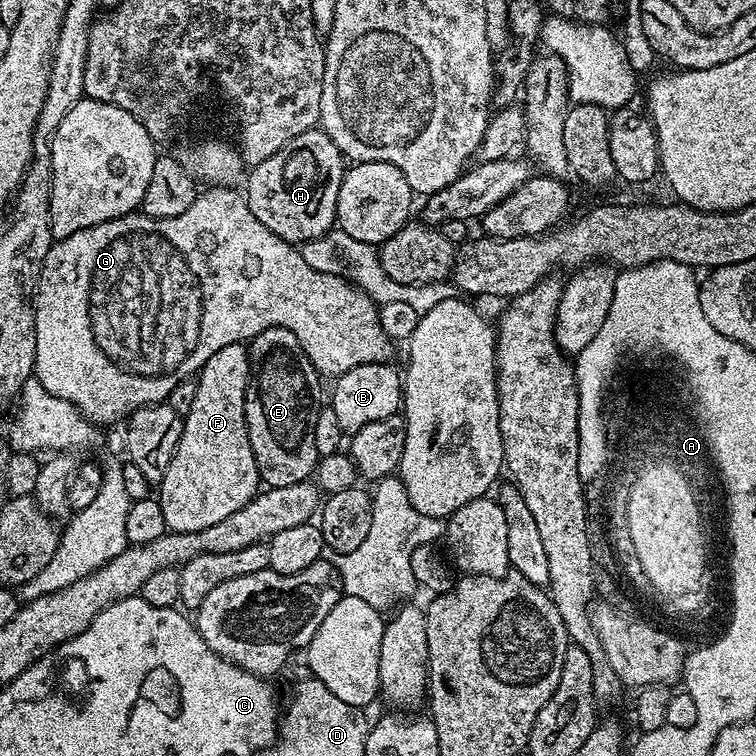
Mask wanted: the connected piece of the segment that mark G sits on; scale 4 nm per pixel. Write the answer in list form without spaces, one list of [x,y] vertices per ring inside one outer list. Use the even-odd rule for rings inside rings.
[[[212,186],[201,191],[196,201],[174,218],[154,218],[145,216],[143,211],[127,212],[124,216],[114,218],[110,222],[102,222],[98,226],[90,226],[86,230],[78,230],[78,234],[70,234],[66,238],[55,241],[46,254],[44,267],[40,270],[40,279],[34,293],[36,309],[36,370],[34,378],[50,390],[58,398],[66,398],[86,419],[97,426],[112,424],[115,420],[123,421],[144,405],[163,404],[178,386],[180,380],[191,380],[200,369],[222,350],[222,346],[230,346],[237,342],[250,342],[262,330],[285,328],[298,338],[302,350],[316,367],[316,371],[324,378],[335,378],[359,364],[369,364],[375,360],[388,362],[393,359],[393,341],[389,339],[380,321],[380,308],[367,292],[357,288],[355,284],[335,276],[322,274],[302,258],[300,248],[288,241],[278,238],[250,210],[247,199],[236,193],[232,186]]]

